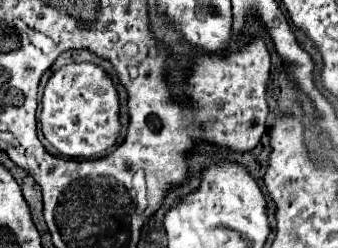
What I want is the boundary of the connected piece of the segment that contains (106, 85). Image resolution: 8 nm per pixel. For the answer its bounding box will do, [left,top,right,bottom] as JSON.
[41,64,119,158]

